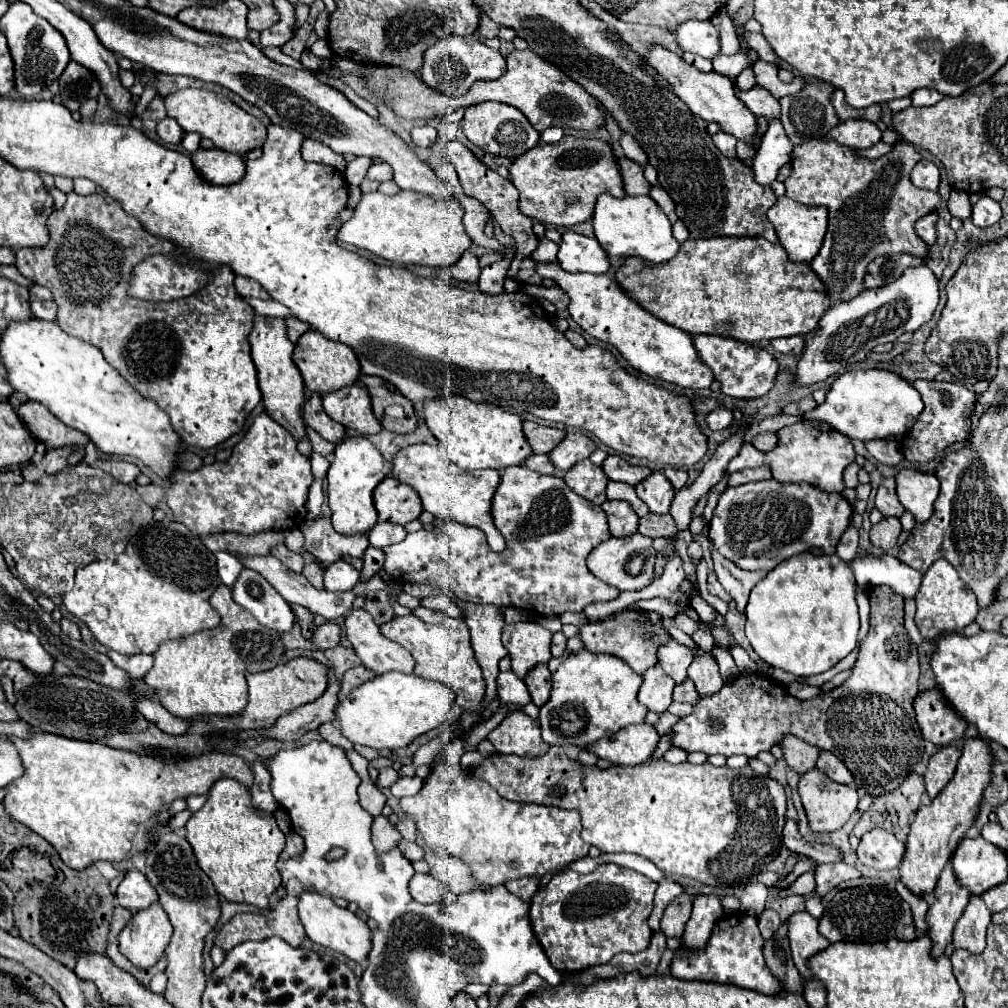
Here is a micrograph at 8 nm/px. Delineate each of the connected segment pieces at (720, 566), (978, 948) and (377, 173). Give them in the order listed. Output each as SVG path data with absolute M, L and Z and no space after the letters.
M711 543L711 557L713 557L713 563L715 563L715 573L719 577L719 581L723 583L725 591L737 601L737 609L743 611L745 605L747 605L747 597L749 597L749 591L753 589L753 585L763 579L763 571L745 571L745 569L739 569L737 565L733 565L733 561L721 557L719 551L715 551L713 543Z
M971 895L969 905L955 923L953 945L955 949L967 949L973 955L979 955L985 949L985 931L991 923L991 911L985 907L979 895Z
M373 163L367 173L367 179L377 179L377 181L393 179L393 169L389 163Z

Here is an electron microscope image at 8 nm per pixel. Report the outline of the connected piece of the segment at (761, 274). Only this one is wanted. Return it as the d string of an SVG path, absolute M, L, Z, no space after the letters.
M711 237L687 239L677 255L661 265L629 257L617 269L617 283L633 297L645 311L689 335L695 333L727 333L745 343L771 341L777 337L805 335L817 329L821 315L831 307L825 283L813 273L809 263L789 261L779 243L769 243L763 237Z

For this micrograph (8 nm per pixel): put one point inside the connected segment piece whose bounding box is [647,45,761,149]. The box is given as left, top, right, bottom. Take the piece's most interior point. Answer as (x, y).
(710, 95)

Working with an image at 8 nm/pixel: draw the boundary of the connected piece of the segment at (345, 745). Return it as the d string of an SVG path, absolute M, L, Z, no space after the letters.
M323 723L319 729L317 729L319 733L321 733L321 737L327 741L327 743L333 743L333 745L337 745L337 747L341 747L341 749L345 749L345 751L349 751L349 749L353 749L353 743L349 741L349 739L345 739L345 737L341 737L341 733L339 733L339 729L333 725L333 723Z

